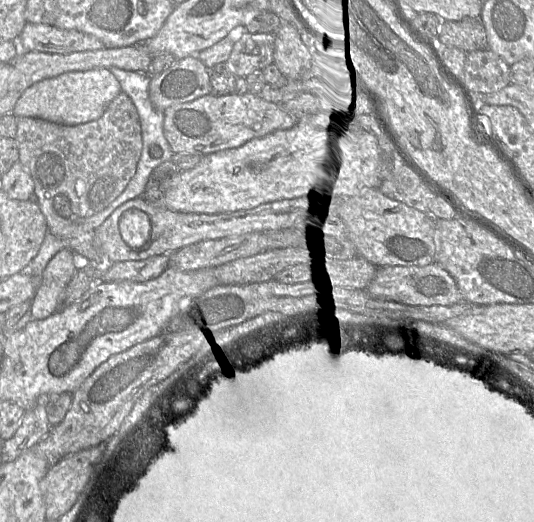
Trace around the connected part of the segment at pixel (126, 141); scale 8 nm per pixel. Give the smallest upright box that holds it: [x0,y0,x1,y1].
[16,92,142,266]

